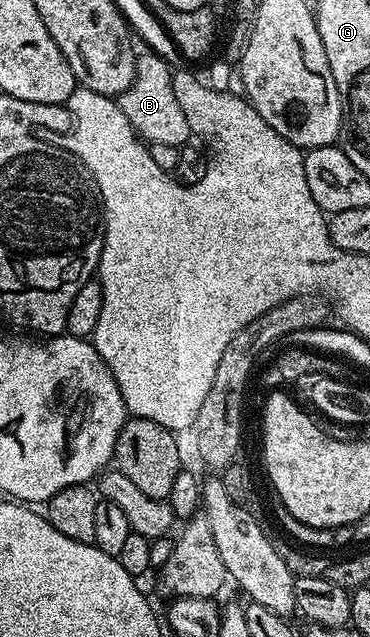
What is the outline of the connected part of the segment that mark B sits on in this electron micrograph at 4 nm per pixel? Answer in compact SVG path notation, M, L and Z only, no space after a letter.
M148 50L143 52L143 55L141 53L135 59L136 76L133 84L119 95L119 106L138 137L143 141L172 144L180 148L189 143L192 131L184 110L180 107L180 102L172 89L172 68L159 55Z

